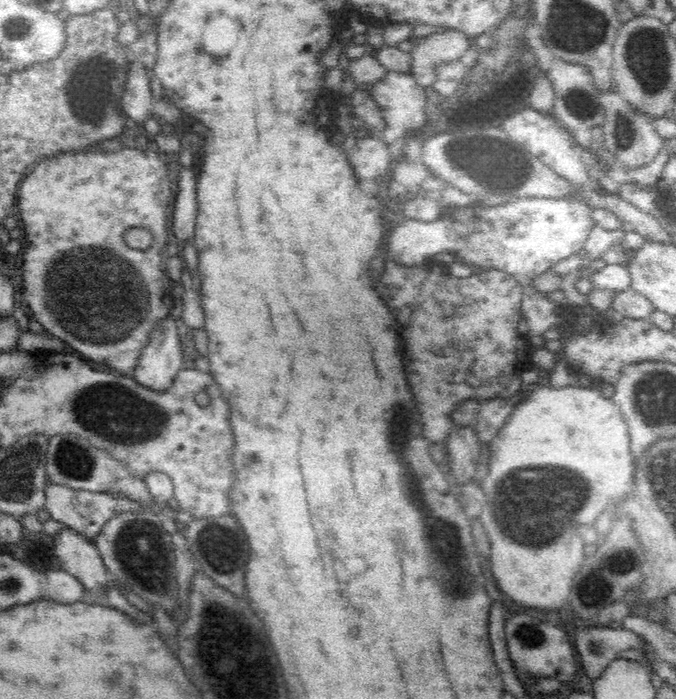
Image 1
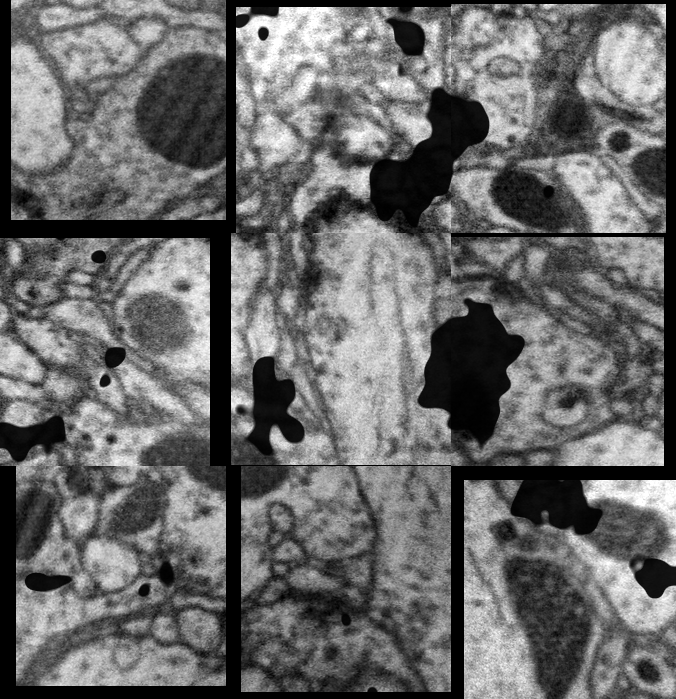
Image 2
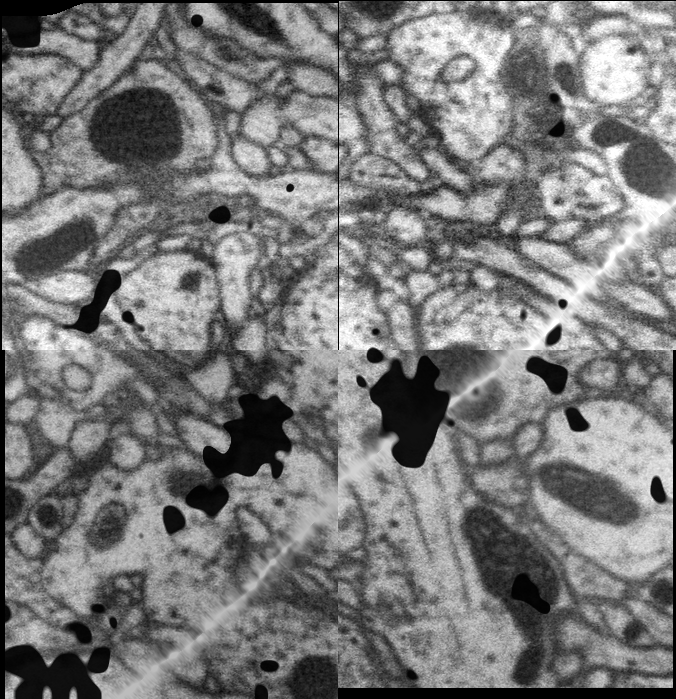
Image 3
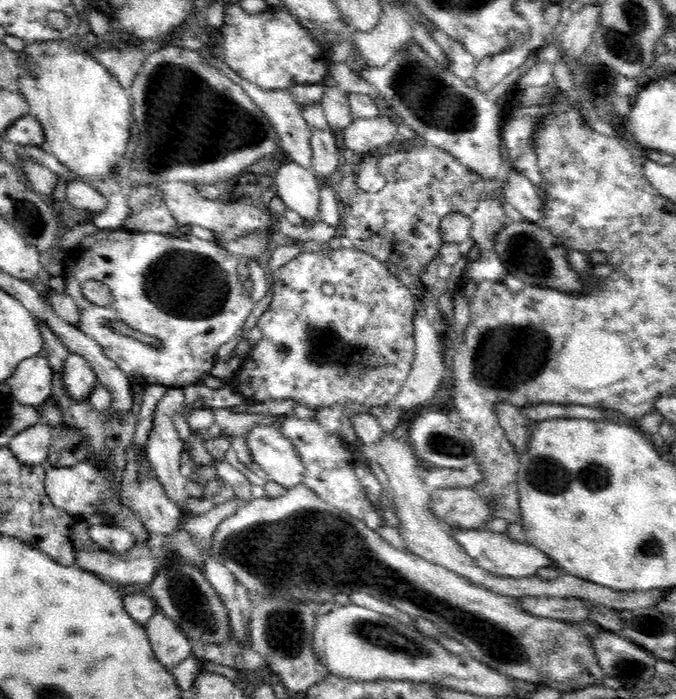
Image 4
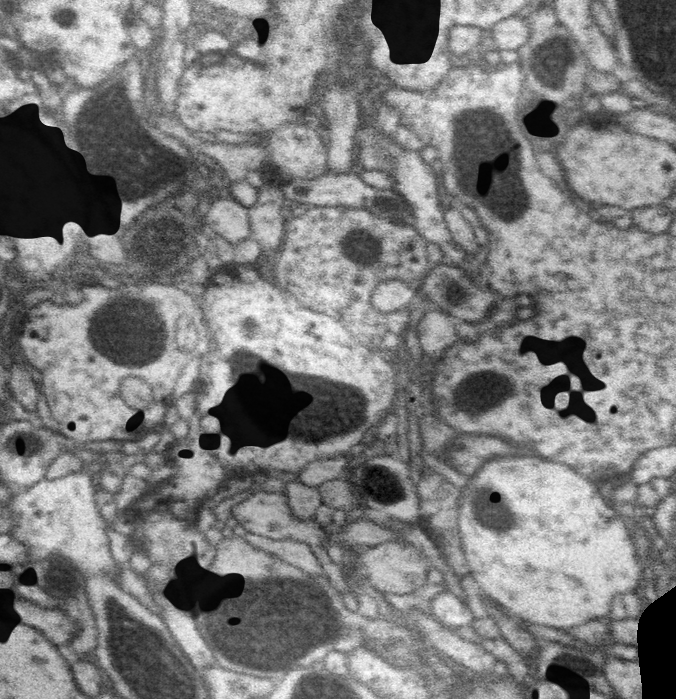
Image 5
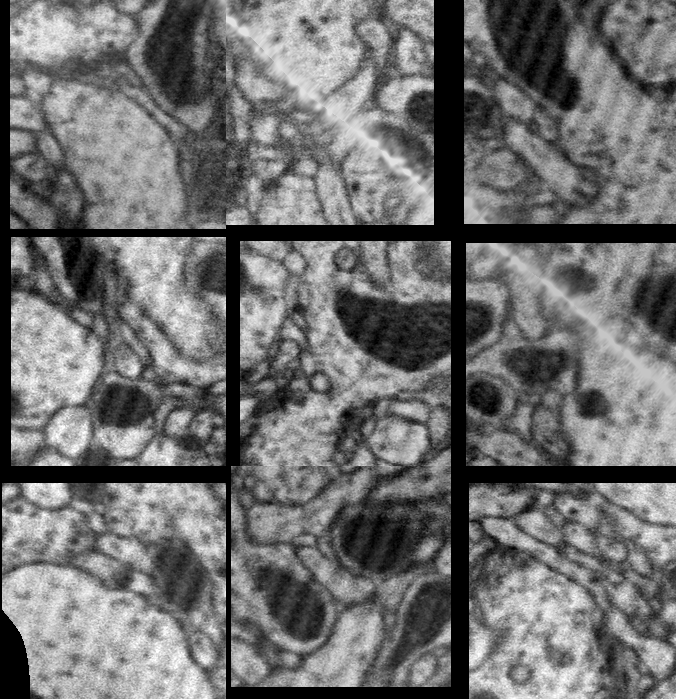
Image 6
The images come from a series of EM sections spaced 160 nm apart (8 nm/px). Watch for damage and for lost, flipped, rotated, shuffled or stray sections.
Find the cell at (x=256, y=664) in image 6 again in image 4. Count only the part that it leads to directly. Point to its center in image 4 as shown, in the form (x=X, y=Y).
(x=171, y=647)

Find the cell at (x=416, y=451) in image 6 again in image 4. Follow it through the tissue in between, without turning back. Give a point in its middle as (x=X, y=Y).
(x=272, y=452)

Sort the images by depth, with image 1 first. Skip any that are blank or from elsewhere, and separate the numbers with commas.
1, 2, 3, 4, 5, 6

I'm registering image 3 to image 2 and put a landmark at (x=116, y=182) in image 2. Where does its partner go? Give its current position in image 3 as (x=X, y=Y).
(x=68, y=207)

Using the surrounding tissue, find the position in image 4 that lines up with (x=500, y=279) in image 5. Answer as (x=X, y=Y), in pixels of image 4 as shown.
(x=556, y=231)

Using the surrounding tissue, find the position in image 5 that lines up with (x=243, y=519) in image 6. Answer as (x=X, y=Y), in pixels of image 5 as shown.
(x=134, y=594)

